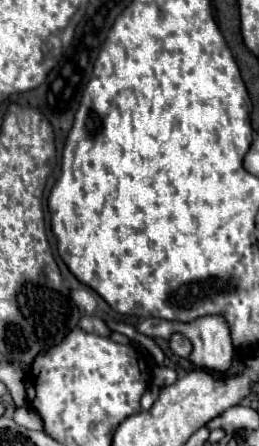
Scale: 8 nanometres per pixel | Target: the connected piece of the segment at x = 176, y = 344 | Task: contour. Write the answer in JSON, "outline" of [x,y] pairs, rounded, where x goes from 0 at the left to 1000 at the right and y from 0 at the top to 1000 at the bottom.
{"outline":[[[660,751],[653,760],[653,774],[660,774],[660,787],[691,800],[730,800],[737,791],[737,765],[714,756],[714,751]]]}

